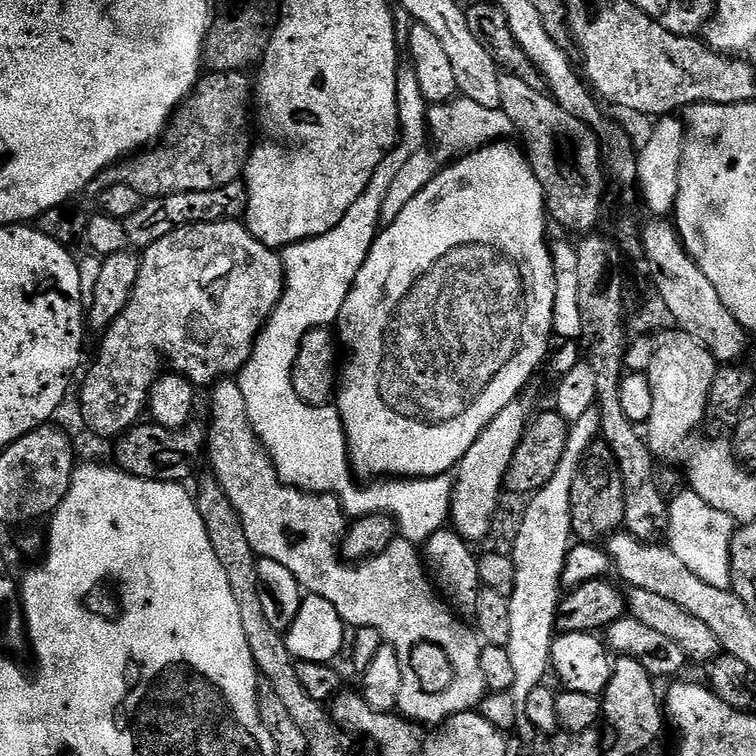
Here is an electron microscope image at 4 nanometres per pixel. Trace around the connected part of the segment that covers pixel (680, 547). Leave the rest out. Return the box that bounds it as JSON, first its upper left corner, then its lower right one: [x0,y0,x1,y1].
[667,490,737,588]

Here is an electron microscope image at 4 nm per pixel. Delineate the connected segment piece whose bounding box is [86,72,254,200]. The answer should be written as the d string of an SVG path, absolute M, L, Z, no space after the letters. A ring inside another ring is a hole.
M244 72L205 75L173 115L162 136L164 144L157 143L111 168L104 168L88 183L87 195L98 198L110 186L125 184L138 190L145 200L153 200L194 190L218 190L241 179L254 147L254 139L248 133L247 104L247 100L253 99L254 92L246 77Z

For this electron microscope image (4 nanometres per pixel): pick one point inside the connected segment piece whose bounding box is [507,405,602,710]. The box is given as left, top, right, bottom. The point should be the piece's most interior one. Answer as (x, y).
(544, 538)

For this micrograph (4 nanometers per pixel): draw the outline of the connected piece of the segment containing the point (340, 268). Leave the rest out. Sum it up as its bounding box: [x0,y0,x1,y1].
[238,62,452,546]

